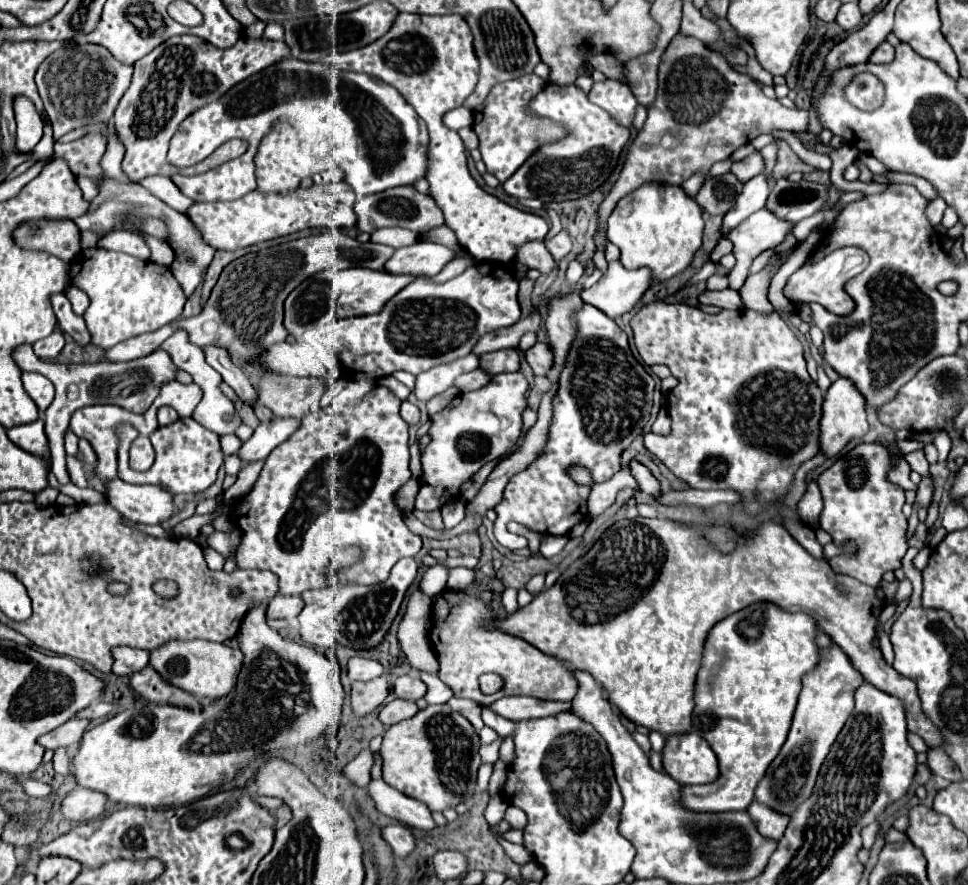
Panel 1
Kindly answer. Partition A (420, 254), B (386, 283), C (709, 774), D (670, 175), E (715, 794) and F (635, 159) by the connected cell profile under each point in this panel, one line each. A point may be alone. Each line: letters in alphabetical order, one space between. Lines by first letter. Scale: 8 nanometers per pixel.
A
B
C
D F
E

